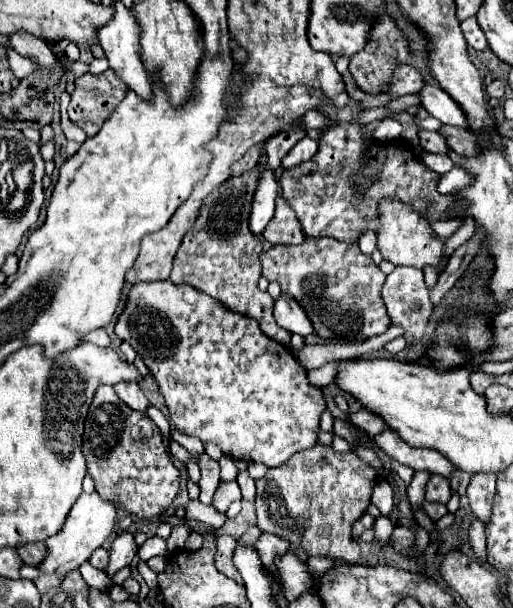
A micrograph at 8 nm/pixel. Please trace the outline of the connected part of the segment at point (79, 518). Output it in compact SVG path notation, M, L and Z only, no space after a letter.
M95 490L93 494L81 494L75 506L71 508L67 516L67 524L61 528L57 536L51 536L45 540L49 554L39 566L43 572L61 572L63 576L71 570L75 570L79 564L87 562L89 556L109 538L109 534L115 528L117 522L117 502L115 500L103 500L99 492Z

